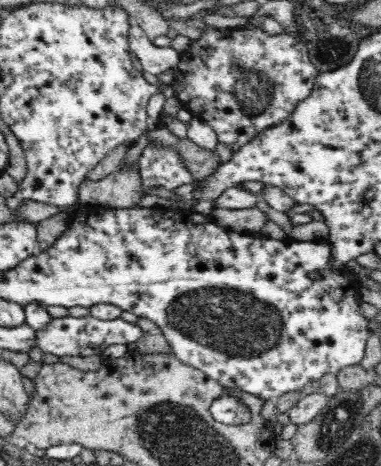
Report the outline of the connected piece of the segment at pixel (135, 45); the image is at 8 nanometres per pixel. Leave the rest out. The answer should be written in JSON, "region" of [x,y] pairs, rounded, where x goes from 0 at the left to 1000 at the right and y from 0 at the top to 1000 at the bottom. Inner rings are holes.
{"region":[[[352,43],[341,47],[336,94],[344,112],[357,116],[375,150],[402,161],[425,159],[446,146],[459,148],[475,127],[475,114],[459,105],[438,107],[404,97]]]}

